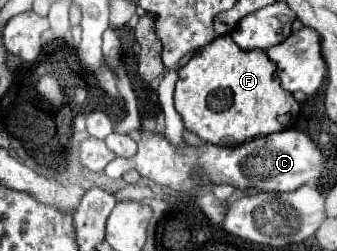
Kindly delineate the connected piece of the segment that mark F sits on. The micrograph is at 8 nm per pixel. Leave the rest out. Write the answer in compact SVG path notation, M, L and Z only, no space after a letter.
M229 34L217 36L211 44L201 48L181 70L175 86L175 110L181 114L183 124L189 132L197 134L207 144L217 146L239 146L257 136L281 132L285 124L281 116L297 110L295 98L281 88L281 80L275 76L277 66L267 58L263 50L239 50Z

